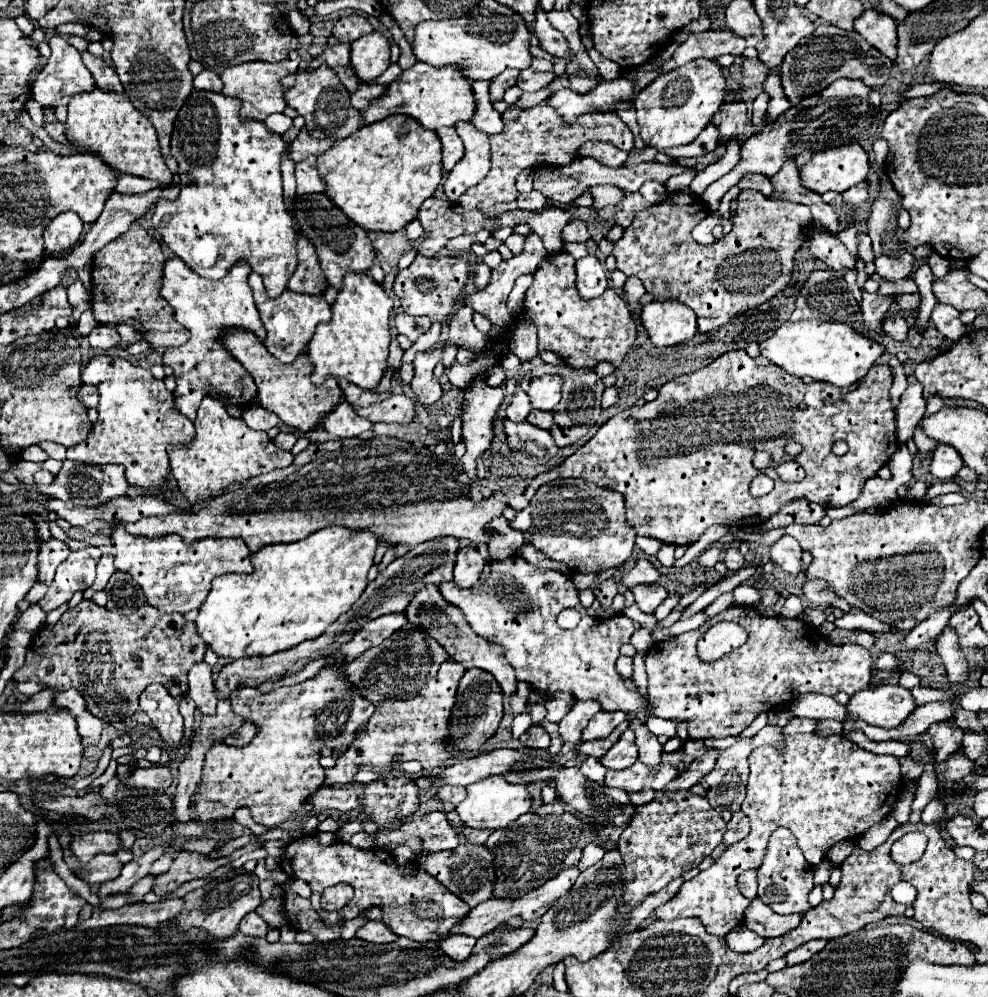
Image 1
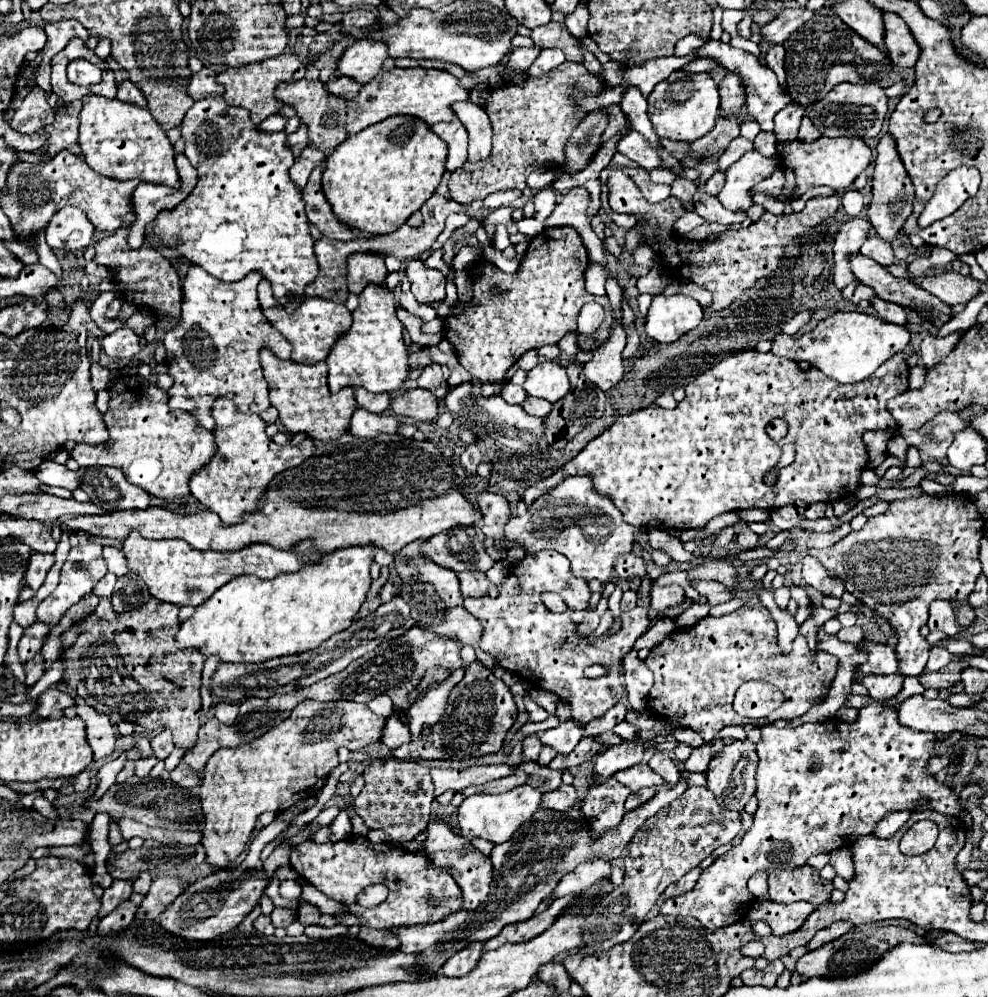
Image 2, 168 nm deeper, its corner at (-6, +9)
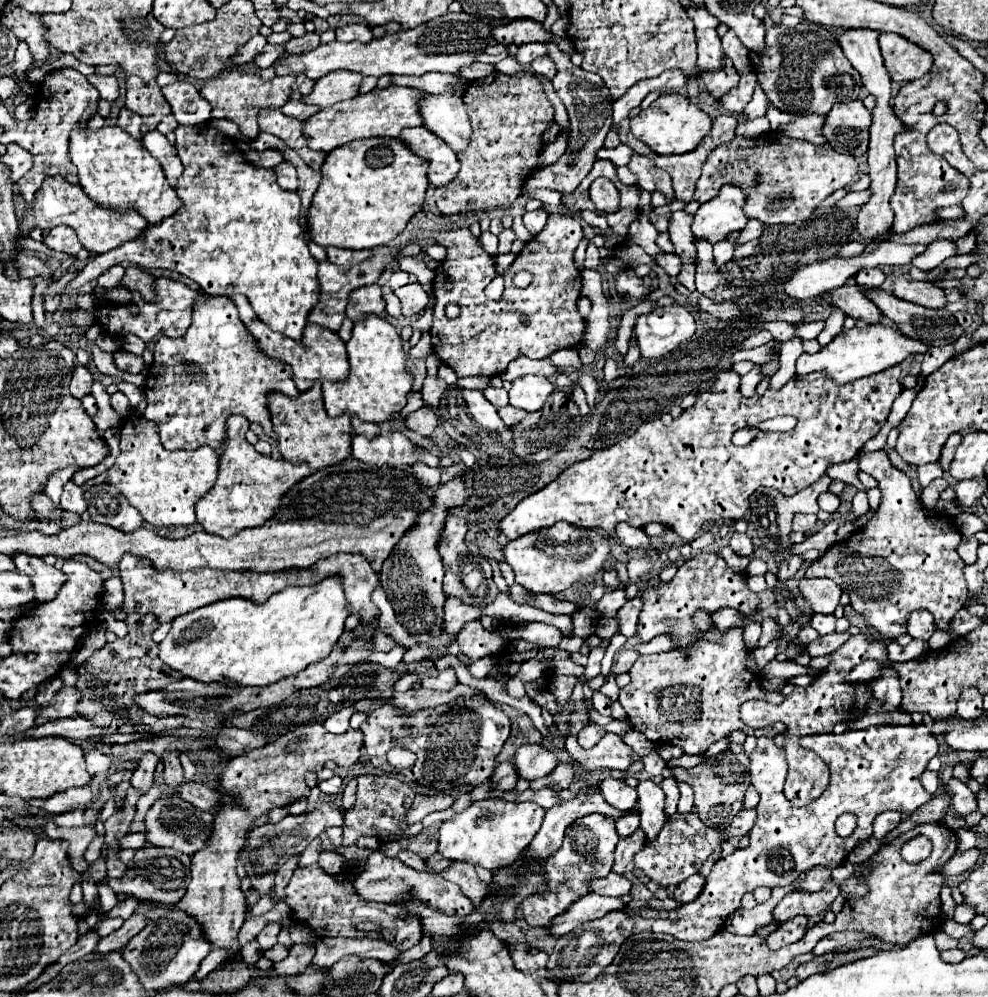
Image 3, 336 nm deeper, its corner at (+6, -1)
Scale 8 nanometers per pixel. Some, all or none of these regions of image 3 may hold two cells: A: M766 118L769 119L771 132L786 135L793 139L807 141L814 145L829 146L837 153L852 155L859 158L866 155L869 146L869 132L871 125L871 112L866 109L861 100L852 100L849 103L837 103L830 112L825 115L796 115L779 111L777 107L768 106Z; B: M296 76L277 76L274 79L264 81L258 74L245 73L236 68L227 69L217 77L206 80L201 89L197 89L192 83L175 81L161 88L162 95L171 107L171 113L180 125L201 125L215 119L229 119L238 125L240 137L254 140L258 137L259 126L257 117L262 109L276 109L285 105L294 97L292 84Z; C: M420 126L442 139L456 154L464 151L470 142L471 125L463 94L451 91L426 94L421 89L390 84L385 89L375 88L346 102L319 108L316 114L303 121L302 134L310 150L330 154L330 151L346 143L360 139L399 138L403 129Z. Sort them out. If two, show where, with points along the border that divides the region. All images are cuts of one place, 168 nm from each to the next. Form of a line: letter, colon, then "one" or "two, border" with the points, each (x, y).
A: two, border (826, 116), (822, 133), (825, 136), (827, 145)
B: two, border (199, 90), (199, 95), (210, 106), (211, 117)
C: two, border (427, 94), (424, 94), (417, 103), (423, 125)

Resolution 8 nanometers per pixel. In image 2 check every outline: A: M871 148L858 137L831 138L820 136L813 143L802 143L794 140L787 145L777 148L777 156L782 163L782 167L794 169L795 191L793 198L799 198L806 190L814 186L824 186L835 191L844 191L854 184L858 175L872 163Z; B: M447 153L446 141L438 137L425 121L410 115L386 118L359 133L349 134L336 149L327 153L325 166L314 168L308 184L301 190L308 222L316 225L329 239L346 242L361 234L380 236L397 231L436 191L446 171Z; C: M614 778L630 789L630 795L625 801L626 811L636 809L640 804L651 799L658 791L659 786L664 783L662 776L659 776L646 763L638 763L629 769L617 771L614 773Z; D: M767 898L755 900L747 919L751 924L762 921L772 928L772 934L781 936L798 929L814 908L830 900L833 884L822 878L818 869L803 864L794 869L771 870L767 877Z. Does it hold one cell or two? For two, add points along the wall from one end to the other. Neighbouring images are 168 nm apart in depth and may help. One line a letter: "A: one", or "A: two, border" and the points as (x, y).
A: one
B: two, border (323, 166), (321, 191), (329, 202), (331, 211), (338, 219), (361, 233)
C: two, border (657, 788), (654, 785), (630, 792)
D: two, border (767, 898), (769, 897), (775, 902), (782, 903), (806, 900), (814, 907)

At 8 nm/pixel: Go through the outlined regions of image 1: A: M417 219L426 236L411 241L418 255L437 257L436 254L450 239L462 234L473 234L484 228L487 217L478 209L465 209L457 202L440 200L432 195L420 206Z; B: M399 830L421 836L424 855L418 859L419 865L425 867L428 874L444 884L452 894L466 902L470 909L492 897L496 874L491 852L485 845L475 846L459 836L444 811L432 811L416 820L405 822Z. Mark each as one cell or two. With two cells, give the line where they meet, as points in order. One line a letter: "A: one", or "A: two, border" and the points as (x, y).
A: one
B: two, border (462, 838), (451, 849), (424, 854)

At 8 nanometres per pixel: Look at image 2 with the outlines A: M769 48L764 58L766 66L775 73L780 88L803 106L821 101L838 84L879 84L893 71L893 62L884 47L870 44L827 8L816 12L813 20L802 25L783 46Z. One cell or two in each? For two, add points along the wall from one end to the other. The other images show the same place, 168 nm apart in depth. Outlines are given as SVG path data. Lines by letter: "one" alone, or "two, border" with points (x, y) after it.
A: two, border (783, 46), (783, 69), (787, 92)

